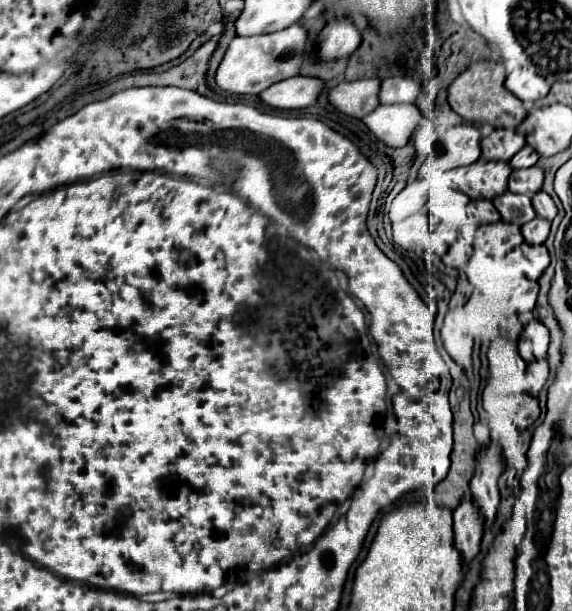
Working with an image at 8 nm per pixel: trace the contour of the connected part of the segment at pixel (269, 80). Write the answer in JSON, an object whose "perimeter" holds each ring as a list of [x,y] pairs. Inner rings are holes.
{"perimeter":[[[298,23],[268,35],[234,37],[216,71],[218,87],[238,95],[260,95],[270,85],[288,77],[296,77],[306,59],[306,39],[308,31]]]}

